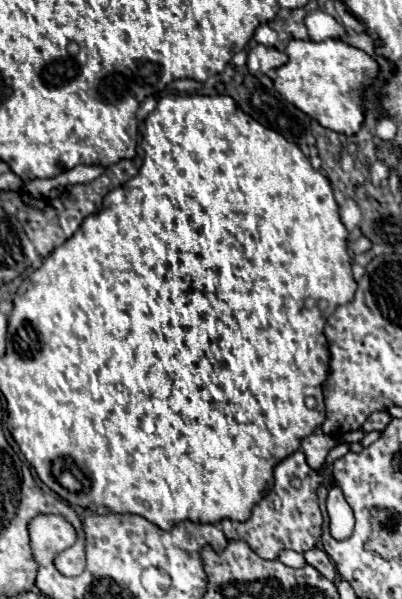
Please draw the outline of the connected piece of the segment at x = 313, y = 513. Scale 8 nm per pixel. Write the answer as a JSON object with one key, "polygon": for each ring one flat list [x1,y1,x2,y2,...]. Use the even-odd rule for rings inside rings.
{"polygon":[[302,450,284,458,274,468,274,480,276,480,274,488,254,506,252,516,246,522,234,524,240,538,260,558,266,558,266,560,276,560,282,550,306,552,316,548,322,536,322,514,316,500,316,490,322,484,320,478,322,478,322,472,316,472,308,466],[292,478,298,478,302,482,302,488,294,488]]}

